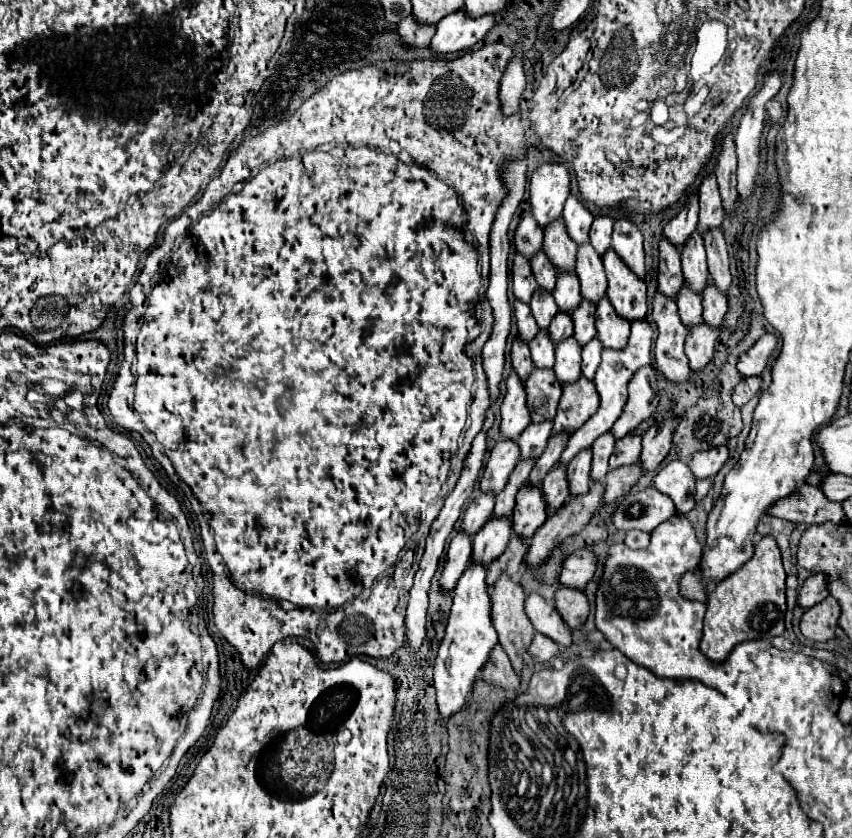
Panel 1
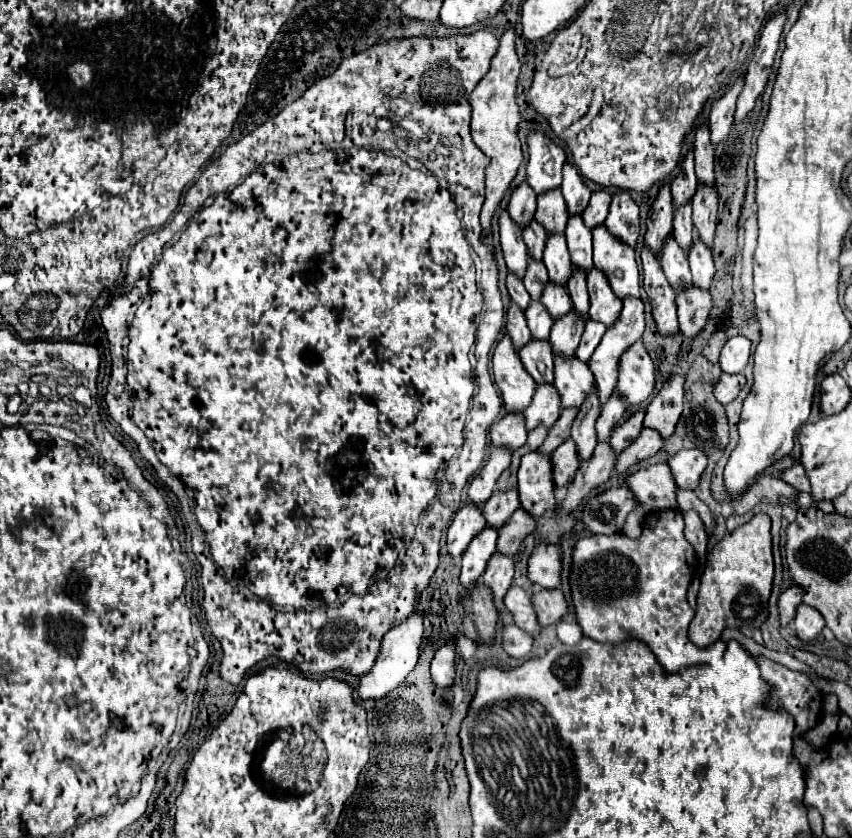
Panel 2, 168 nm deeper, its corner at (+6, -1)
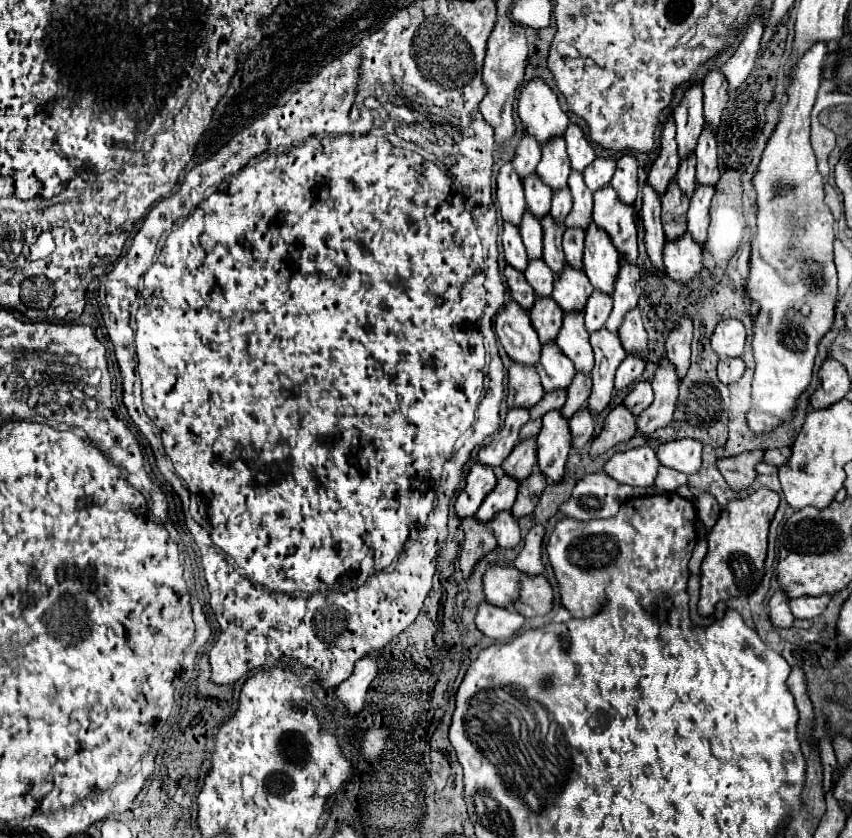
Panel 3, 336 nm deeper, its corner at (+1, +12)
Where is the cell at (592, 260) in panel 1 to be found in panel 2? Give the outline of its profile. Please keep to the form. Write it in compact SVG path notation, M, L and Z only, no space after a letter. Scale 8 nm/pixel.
M572 214L566 224L566 238L568 238L568 250L570 258L576 266L580 266L584 272L594 264L592 262L592 234L582 222L580 214Z

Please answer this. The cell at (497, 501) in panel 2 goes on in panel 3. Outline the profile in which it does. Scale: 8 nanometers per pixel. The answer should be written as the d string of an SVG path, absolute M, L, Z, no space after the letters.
M535 439L531 441L521 441L511 455L507 457L507 461L501 465L503 473L511 479L515 479L517 483L523 483L533 471L535 471Z

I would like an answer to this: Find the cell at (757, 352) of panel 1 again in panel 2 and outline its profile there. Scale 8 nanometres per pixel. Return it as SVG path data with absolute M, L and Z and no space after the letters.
M732 336L720 352L720 368L726 374L738 374L746 368L750 358L750 340L744 336Z

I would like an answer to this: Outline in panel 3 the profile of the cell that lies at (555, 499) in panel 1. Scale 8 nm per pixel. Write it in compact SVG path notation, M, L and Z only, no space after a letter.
M583 407L579 413L575 413L569 419L569 429L571 429L571 443L573 443L573 447L583 449L591 441L595 423L593 423L593 415L589 413L587 407Z

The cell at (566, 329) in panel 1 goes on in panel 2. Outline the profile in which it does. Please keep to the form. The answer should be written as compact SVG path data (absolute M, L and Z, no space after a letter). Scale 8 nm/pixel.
M554 282L546 284L546 290L542 290L540 302L548 308L548 312L554 320L568 314L570 306L572 306L570 294L566 294L566 288L564 286L554 286Z

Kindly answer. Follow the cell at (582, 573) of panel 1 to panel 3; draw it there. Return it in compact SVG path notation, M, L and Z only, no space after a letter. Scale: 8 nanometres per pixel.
M535 525L529 529L525 537L525 547L519 553L519 557L513 561L513 565L523 571L525 575L541 575L545 571L545 565L541 561L541 545L545 537L545 527Z

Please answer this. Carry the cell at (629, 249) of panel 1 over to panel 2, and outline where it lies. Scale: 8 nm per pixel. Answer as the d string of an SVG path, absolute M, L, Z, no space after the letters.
M618 190L612 196L610 212L606 216L606 228L630 246L636 246L640 224L638 224L638 204L630 198L630 192Z

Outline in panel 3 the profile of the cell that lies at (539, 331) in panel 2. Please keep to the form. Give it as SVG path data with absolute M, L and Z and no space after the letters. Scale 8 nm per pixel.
M529 261L525 277L527 277L529 285L535 289L537 297L541 297L541 299L551 297L555 275L551 273L551 269L547 269L547 265L543 265L543 261Z

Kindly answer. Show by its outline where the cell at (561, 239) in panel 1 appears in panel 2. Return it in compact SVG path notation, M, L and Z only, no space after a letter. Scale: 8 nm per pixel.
M560 188L548 190L546 194L538 196L538 208L534 218L546 228L546 232L564 232L568 222L568 210Z

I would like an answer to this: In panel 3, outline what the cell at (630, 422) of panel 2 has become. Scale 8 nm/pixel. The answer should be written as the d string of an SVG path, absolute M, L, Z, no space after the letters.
M637 383L623 399L623 405L635 415L639 417L653 401L653 391L651 391L651 385L649 383Z

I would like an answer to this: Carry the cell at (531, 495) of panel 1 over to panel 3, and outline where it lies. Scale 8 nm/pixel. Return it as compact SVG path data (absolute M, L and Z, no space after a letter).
M559 411L545 413L543 427L537 435L537 465L549 481L559 483L563 479L569 449L571 435L567 421L563 421Z

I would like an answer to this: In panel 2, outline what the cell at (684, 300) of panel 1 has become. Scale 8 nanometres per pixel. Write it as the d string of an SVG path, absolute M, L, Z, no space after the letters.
M670 234L662 246L662 256L660 256L662 270L674 290L686 288L692 278L690 278L690 266L686 262L686 252L678 246L674 240L674 234Z

